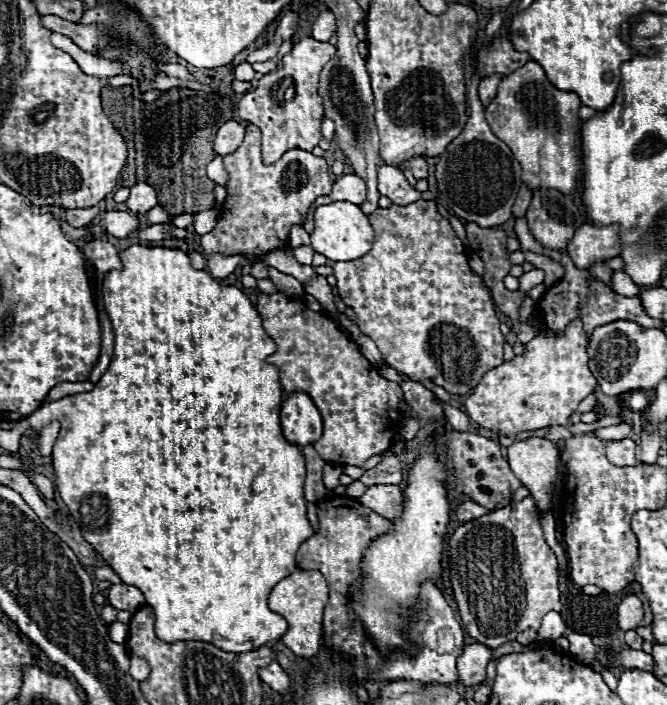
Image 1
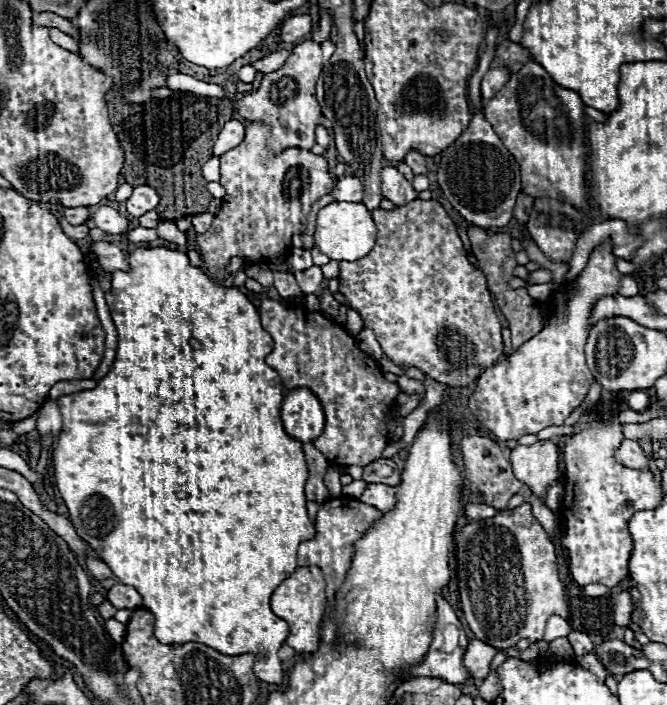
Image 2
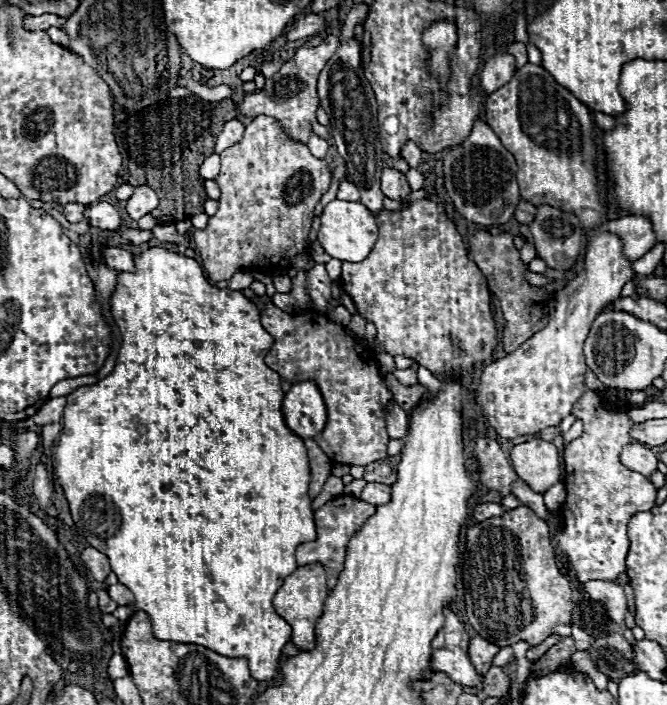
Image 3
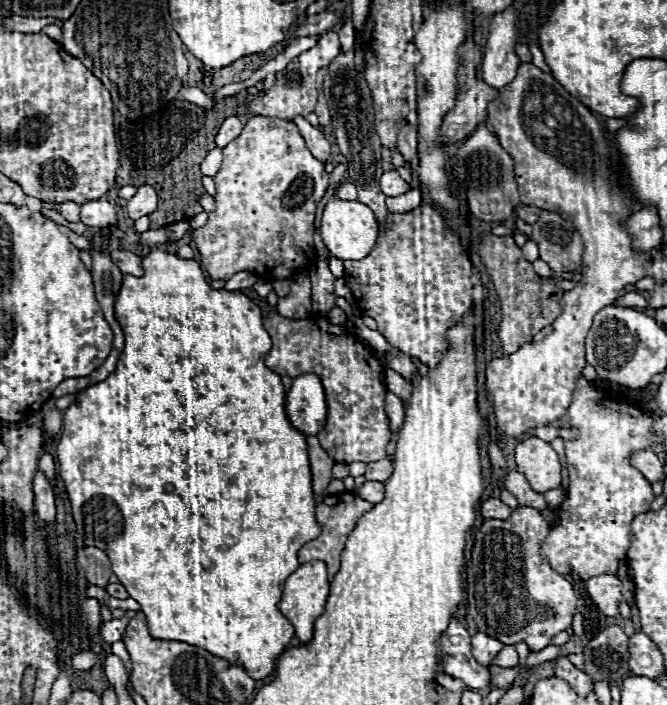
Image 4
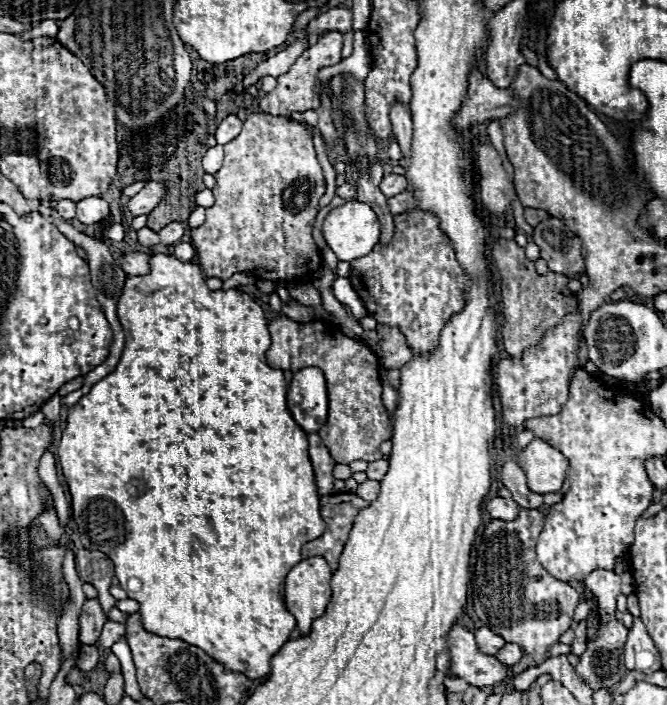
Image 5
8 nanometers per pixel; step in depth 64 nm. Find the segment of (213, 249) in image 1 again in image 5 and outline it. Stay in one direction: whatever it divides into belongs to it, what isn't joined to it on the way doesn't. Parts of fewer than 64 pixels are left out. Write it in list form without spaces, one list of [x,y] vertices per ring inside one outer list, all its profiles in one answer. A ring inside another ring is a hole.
[[[250,114],[242,132],[224,144],[224,152],[224,166],[216,172],[216,204],[206,208],[204,224],[192,230],[192,244],[196,246],[204,274],[228,280],[236,272],[252,272],[256,278],[274,284],[290,282],[306,272],[312,276],[322,264],[318,246],[312,238],[312,224],[320,210],[320,198],[326,192],[326,184],[308,128],[286,116]]]

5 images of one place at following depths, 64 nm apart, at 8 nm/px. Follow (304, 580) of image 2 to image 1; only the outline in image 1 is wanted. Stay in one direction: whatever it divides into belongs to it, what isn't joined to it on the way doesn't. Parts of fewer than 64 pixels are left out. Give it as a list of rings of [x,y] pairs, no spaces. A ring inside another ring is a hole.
[[[296,570],[288,578],[280,580],[270,592],[270,610],[284,616],[288,622],[288,630],[282,636],[282,642],[302,658],[312,658],[320,650],[322,640],[322,612],[328,604],[328,586],[318,570]]]

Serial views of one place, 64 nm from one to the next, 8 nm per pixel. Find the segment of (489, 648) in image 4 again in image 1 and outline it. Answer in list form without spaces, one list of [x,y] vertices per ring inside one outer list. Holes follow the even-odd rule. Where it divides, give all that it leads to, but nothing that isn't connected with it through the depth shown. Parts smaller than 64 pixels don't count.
[[[474,642],[464,648],[464,652],[458,658],[458,672],[460,682],[464,686],[476,686],[486,680],[486,666],[492,658],[492,648]]]

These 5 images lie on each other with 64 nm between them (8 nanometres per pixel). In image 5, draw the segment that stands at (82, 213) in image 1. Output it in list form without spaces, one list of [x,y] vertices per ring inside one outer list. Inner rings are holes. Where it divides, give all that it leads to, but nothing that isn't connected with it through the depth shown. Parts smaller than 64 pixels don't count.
[[[58,200],[58,202],[56,202],[56,212],[58,212],[64,220],[70,220],[70,218],[74,218],[74,214],[76,214],[76,204],[74,204],[72,200]]]

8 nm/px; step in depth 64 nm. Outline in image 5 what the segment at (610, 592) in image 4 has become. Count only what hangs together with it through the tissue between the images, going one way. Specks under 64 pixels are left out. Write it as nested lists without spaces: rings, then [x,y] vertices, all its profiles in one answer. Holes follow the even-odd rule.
[[[594,570],[586,576],[584,586],[596,596],[598,608],[602,612],[616,612],[616,598],[620,594],[620,576],[614,574],[612,570]]]

